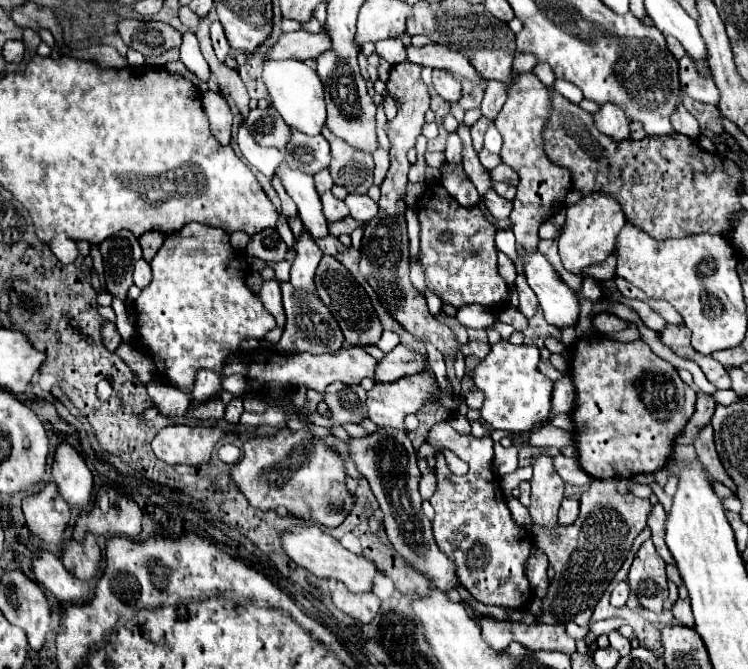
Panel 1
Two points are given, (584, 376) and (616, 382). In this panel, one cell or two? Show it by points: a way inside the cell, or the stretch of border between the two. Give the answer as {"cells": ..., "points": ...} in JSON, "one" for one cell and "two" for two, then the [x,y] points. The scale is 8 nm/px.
{"cells":"one","points":[[600,382],[608,374]]}

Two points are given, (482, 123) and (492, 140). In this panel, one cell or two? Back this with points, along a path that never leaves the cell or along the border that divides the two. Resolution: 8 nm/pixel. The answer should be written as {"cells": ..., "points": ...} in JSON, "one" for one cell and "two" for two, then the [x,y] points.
{"cells":"two","points":[[483,148],[483,138],[485,132],[488,130],[490,120]]}

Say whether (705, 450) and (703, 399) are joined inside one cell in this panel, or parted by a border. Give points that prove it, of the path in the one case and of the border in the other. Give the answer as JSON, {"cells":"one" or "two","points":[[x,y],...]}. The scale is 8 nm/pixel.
{"cells":"two","points":[[693,445],[694,439],[698,436],[700,429],[702,429],[704,425],[711,424]]}

